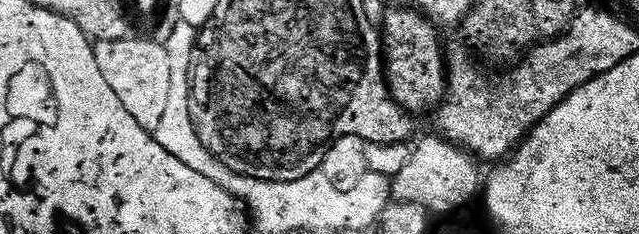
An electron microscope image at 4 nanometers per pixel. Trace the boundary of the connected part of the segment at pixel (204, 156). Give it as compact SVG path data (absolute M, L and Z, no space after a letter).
M179 20L176 28L165 37L167 53L169 54L169 103L161 118L161 126L157 126L154 132L155 141L173 158L185 162L189 170L197 170L197 174L205 174L213 182L220 184L224 190L232 194L238 193L241 178L237 173L230 172L224 164L216 158L201 142L197 130L193 126L193 114L191 113L191 70L197 47L197 29L189 26L189 22Z

